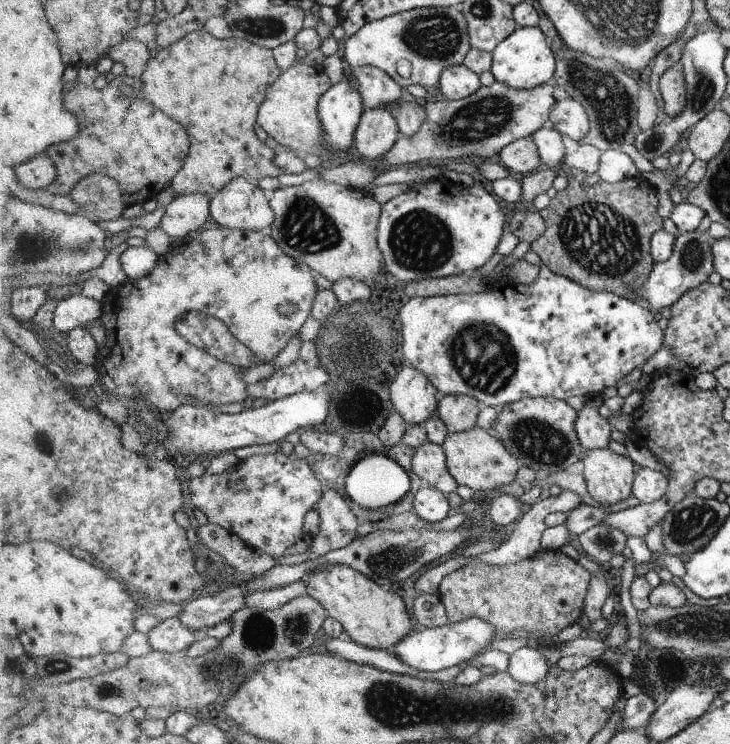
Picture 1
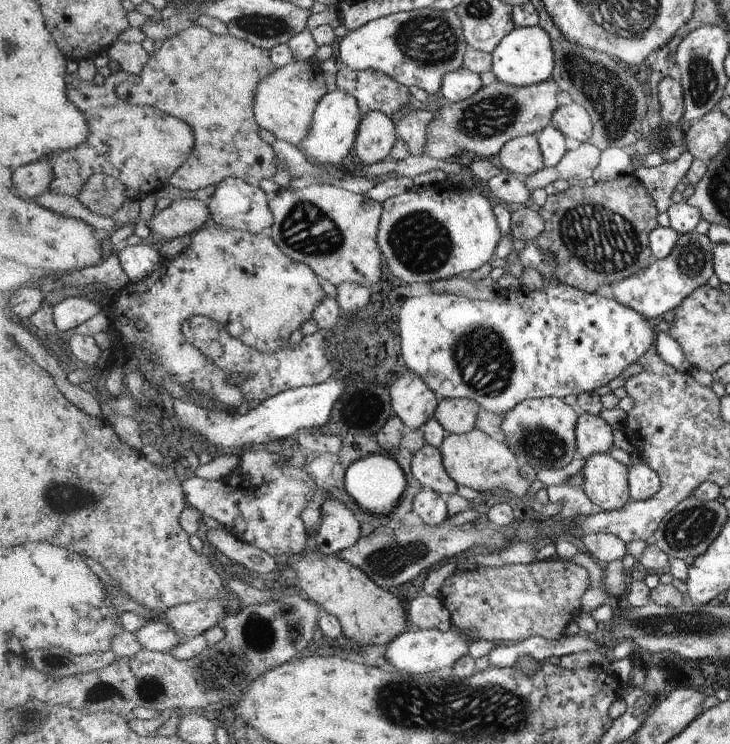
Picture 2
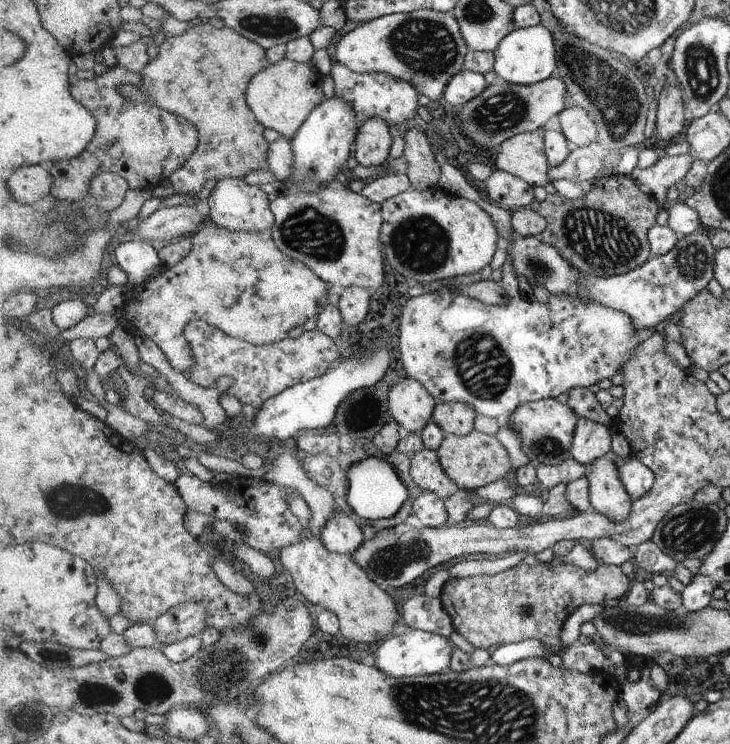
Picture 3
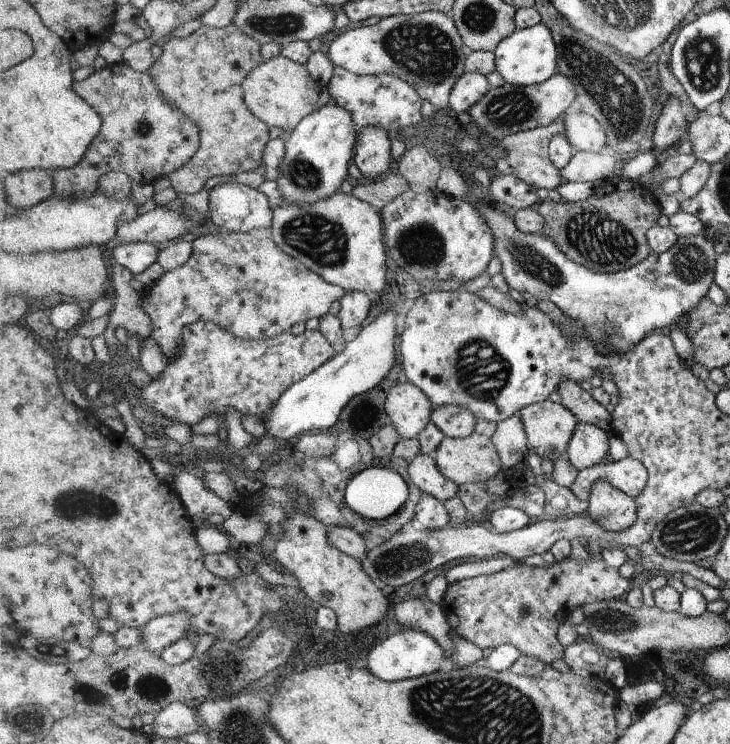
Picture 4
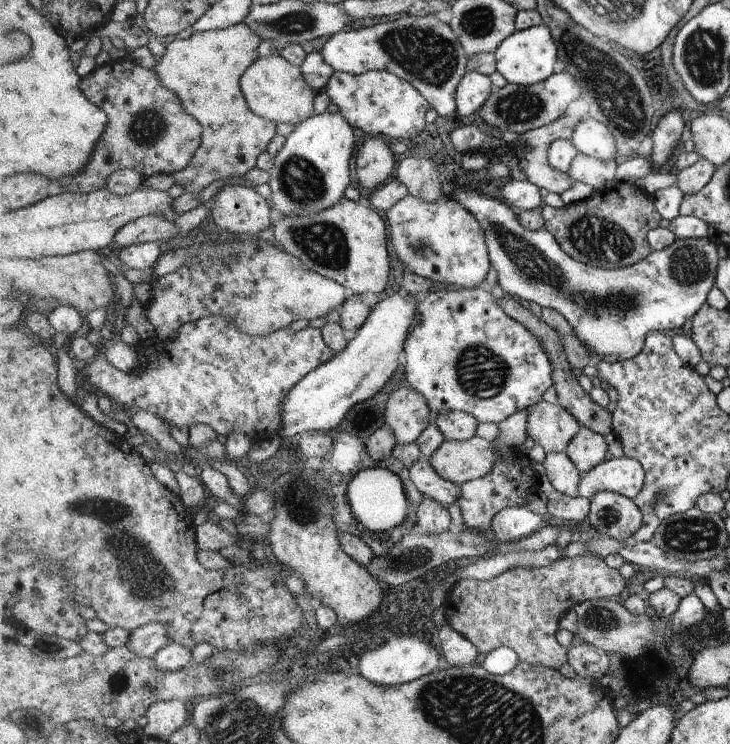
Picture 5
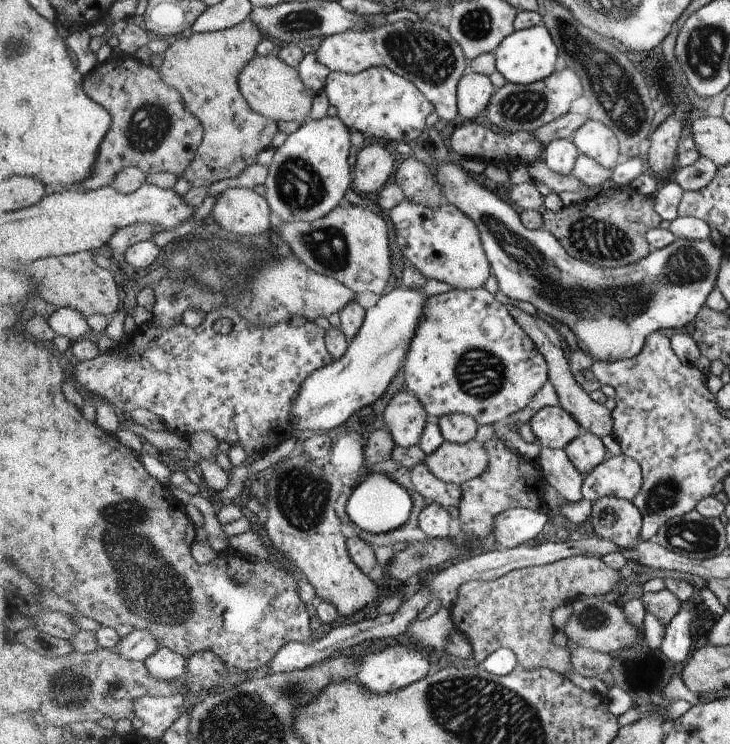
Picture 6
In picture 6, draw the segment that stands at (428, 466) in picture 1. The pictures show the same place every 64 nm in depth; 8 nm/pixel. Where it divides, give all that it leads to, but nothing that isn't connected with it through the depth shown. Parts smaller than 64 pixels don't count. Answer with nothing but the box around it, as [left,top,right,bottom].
[411,462,461,509]

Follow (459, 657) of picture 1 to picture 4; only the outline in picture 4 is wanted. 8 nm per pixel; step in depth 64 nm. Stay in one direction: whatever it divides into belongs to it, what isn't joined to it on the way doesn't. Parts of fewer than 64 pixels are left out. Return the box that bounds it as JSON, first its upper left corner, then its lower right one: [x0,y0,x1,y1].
[366,628,445,682]

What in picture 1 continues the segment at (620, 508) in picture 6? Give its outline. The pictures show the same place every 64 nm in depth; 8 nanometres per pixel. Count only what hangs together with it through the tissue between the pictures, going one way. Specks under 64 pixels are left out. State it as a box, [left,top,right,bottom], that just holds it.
[583,447,638,504]

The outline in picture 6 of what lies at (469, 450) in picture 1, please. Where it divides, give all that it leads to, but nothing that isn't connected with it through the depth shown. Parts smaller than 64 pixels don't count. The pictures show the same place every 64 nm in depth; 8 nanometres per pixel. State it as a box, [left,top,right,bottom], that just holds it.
[425,439,489,485]

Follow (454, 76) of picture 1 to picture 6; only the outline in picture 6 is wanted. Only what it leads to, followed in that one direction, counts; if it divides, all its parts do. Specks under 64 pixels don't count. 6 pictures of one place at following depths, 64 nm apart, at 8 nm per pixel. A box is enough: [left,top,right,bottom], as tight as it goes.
[457,70,496,120]

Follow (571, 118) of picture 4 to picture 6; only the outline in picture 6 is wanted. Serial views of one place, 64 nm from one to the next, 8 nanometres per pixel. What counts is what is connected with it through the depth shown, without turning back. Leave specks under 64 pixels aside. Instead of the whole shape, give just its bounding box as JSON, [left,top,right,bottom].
[573,120,622,168]

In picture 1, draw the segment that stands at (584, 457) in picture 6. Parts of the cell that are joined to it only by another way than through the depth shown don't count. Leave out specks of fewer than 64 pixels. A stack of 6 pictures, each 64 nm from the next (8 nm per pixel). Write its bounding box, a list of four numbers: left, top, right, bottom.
[577,403,612,451]

